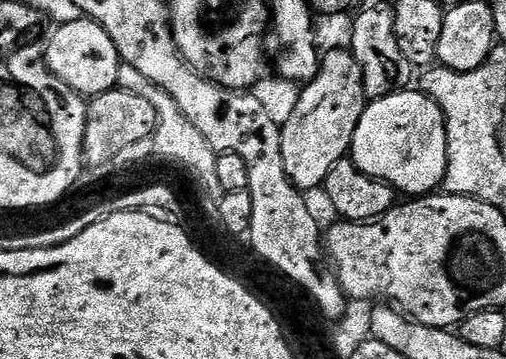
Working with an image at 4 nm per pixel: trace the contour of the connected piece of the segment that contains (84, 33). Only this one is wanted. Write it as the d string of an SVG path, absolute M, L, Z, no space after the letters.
M81 17L78 21L61 23L55 30L48 39L48 48L45 46L42 51L42 58L54 77L66 81L70 89L85 97L95 97L116 87L122 60L114 41L110 41L110 33L102 25Z

